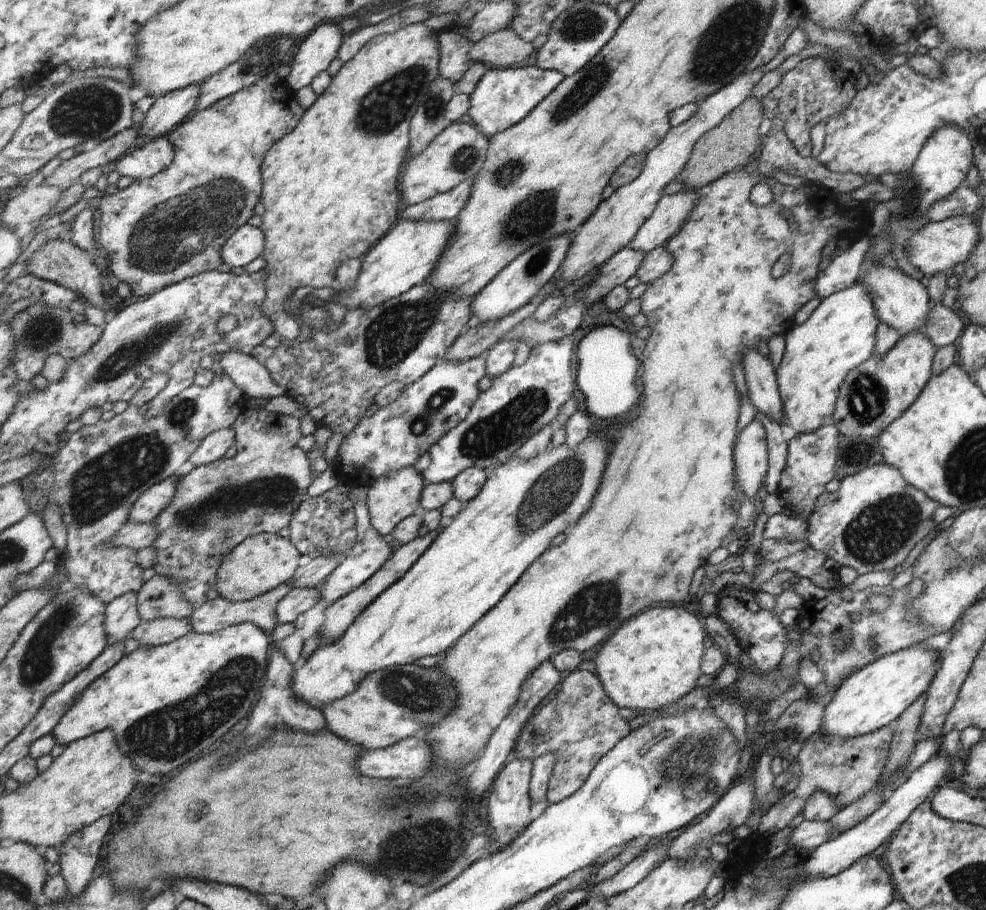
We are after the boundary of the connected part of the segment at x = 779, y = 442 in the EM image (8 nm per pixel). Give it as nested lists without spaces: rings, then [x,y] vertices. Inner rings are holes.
[[[755,410],[753,420],[758,421],[766,432],[766,453],[768,456],[766,473],[764,474],[766,494],[778,495],[780,472],[785,466],[788,453],[787,443],[783,440],[779,423],[768,419],[757,410]]]

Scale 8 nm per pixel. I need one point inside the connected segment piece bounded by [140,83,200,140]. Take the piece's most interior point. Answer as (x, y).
(170, 110)

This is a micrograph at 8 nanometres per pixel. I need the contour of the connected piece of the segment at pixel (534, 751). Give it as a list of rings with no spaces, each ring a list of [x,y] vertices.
[[[578,670],[564,676],[560,691],[524,726],[512,757],[534,760],[554,753],[556,763],[550,780],[548,799],[558,803],[574,795],[587,782],[596,764],[632,733],[629,721],[619,714],[619,706],[604,689],[599,676]]]

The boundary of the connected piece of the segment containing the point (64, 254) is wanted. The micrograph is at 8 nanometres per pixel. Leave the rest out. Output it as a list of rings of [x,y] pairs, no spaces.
[[[53,239],[40,246],[30,256],[25,271],[29,275],[41,277],[78,293],[87,305],[101,308],[108,314],[108,309],[105,307],[107,302],[103,294],[103,278],[100,276],[104,267],[95,266],[95,262],[89,256],[90,253],[93,252],[79,248],[72,240]]]

